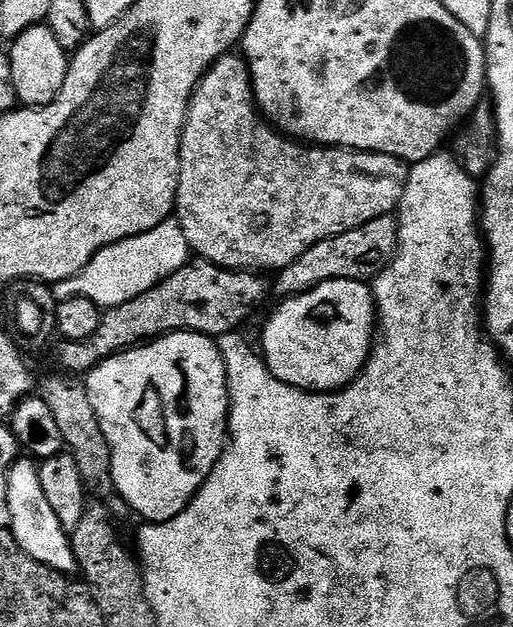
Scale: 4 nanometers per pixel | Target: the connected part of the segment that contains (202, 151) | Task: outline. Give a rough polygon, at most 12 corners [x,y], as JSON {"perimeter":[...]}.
{"perimeter":[[223,54],[188,104],[174,217],[278,272],[393,213],[409,167],[301,144]]}

